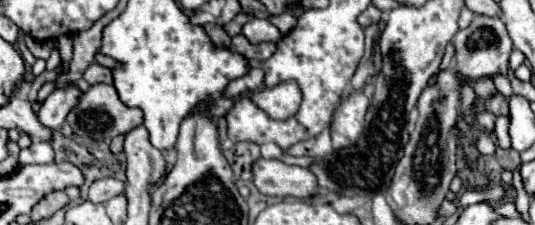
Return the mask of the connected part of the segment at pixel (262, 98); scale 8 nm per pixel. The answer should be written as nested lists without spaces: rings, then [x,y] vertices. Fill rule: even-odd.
[[[286,80],[274,88],[262,88],[260,92],[254,92],[250,100],[264,110],[274,120],[286,120],[296,116],[302,100],[302,92],[296,80]]]

